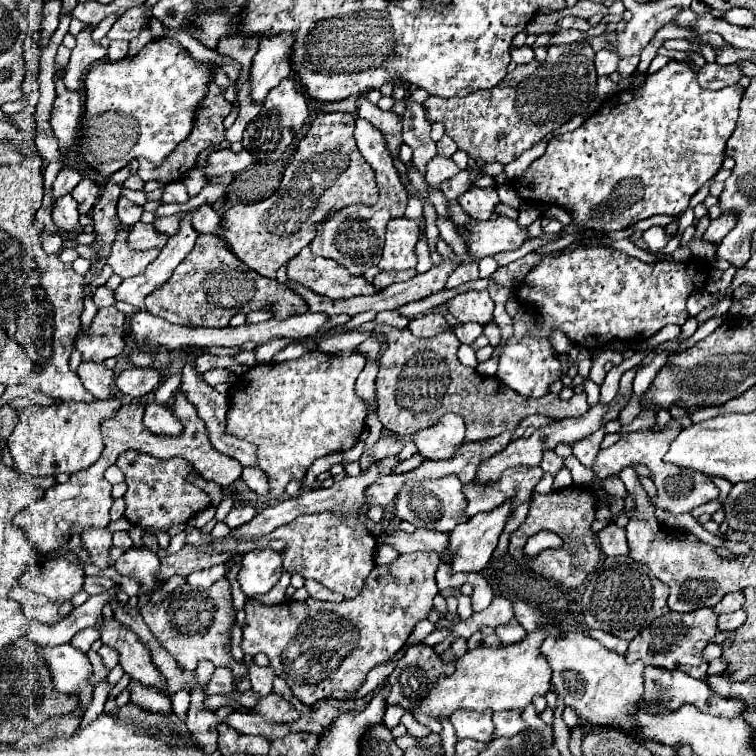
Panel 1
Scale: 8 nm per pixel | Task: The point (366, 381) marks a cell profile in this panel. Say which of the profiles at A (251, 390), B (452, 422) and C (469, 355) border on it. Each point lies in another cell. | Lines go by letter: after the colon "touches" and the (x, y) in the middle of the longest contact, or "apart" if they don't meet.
A: touches (357, 379)
B: apart
C: apart

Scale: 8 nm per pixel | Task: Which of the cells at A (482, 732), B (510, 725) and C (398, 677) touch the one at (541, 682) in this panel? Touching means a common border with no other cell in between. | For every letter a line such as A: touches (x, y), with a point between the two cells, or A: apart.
A: touches (472, 710)
B: touches (508, 709)
C: touches (434, 685)

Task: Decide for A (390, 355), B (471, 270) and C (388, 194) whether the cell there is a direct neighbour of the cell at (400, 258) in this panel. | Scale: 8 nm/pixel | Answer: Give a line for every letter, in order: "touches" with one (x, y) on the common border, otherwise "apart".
A: apart
B: apart
C: touches (384, 237)

